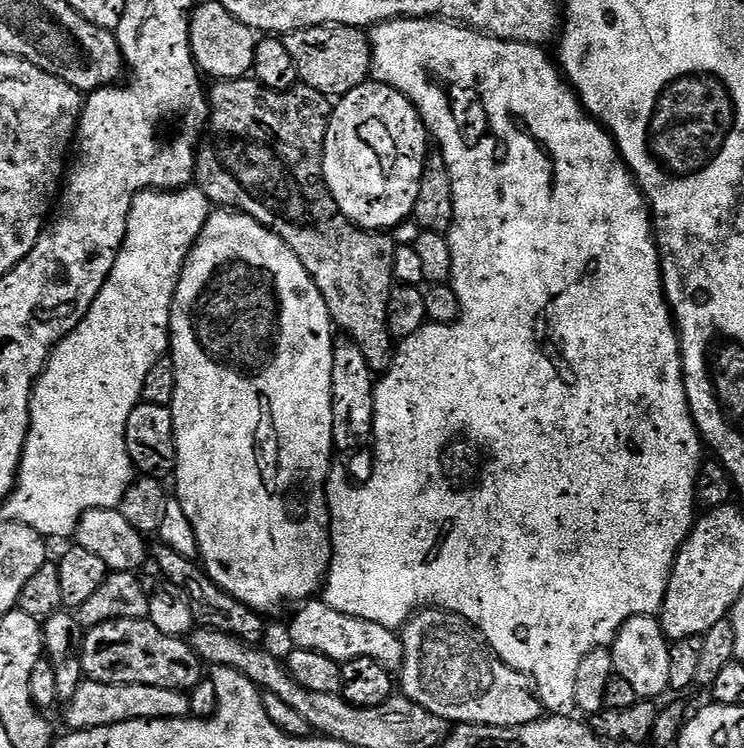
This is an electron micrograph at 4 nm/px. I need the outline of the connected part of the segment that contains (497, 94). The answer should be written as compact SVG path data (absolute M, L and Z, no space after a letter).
M401 18L401 19L398 19L398 20L386 20L386 21L384 21L384 23L382 23L382 24L377 24L377 25L375 25L375 27L373 27L373 28L372 28L372 29L371 29L371 32L370 32L370 39L371 39L371 41L372 41L372 76L373 76L373 77L374 77L374 80L375 80L375 83L377 83L377 84L385 84L385 85L386 85L386 86L390 86L390 87L391 87L391 88L393 88L393 89L394 89L394 90L398 90L398 91L399 91L399 92L400 92L400 93L401 93L401 94L403 94L403 95L404 95L404 97L405 97L405 98L407 98L407 100L408 100L408 101L409 101L409 102L410 102L410 103L411 103L411 104L412 104L412 105L413 105L413 106L415 106L415 107L416 107L416 109L417 109L417 110L418 110L418 114L419 114L419 115L420 115L420 117L422 117L422 119L424 119L424 126L425 126L425 128L427 128L427 129L428 129L428 131L429 131L429 133L430 133L430 136L431 136L431 139L432 139L432 140L433 140L433 141L435 141L435 143L436 143L436 140L437 140L437 142L438 142L438 143L440 143L440 148L438 148L438 154L439 154L439 156L441 156L441 157L442 157L442 159L443 159L443 160L444 160L444 164L445 164L445 165L446 165L446 167L447 167L447 168L448 168L448 173L449 173L449 174L450 174L450 182L451 182L451 183L452 183L452 197L453 197L453 198L454 198L454 218L453 218L453 219L452 219L452 227L451 227L451 228L449 228L449 229L448 229L448 231L447 231L447 233L446 233L446 235L447 235L447 238L448 238L448 245L449 245L449 246L450 246L450 258L451 258L451 259L452 259L452 279L451 279L451 281L450 281L450 283L451 283L451 286L452 286L452 289L453 289L453 290L454 290L454 294L458 294L458 302L459 302L459 303L460 303L460 319L459 319L459 320L455 320L455 322L453 322L453 324L434 324L434 323L431 323L431 322L425 322L425 324L424 324L424 325L422 325L422 326L421 326L421 327L420 327L420 328L419 328L419 329L418 329L418 330L417 330L417 332L415 332L415 333L414 333L414 334L410 334L410 335L409 335L409 336L408 336L408 337L407 337L407 338L405 338L405 339L404 339L404 340L402 340L402 341L399 341L399 343L397 343L397 344L396 344L396 345L395 345L395 348L394 348L394 351L393 351L393 354L392 354L392 359L391 359L391 361L390 361L390 363L389 363L389 365L388 365L388 367L387 367L387 369L386 369L386 371L385 371L385 372L384 372L384 373L383 373L383 376L382 376L382 378L380 378L380 379L384 379L384 380L380 380L380 379L377 379L377 380L376 380L376 381L375 381L375 384L374 384L374 387L373 387L373 390L372 390L372 393L373 393L373 394L374 394L374 422L373 422L373 423L372 423L372 434L371 434L371 439L372 439L372 440L373 440L373 441L374 441L374 444L375 444L375 440L376 440L376 461L374 461L374 462L373 462L373 464L372 464L372 473L370 473L370 474L369 474L369 476L368 476L368 481L366 481L366 482L365 482L365 484L364 484L364 485L362 485L362 486L361 486L361 488L355 488L355 486L354 486L354 485L352 485L352 484L351 484L351 482L350 482L350 481L348 481L348 476L347 476L347 474L346 474L346 473L344 473L344 472L343 472L343 470L342 470L342 469L340 469L340 468L339 468L339 466L336 466L336 467L333 467L333 468L332 468L332 469L331 469L331 471L329 471L329 473L328 473L328 483L327 483L327 485L326 485L326 499L327 499L327 501L328 501L328 519L329 519L329 521L330 521L330 535L331 535L331 538L332 538L332 561L330 561L330 562L329 562L329 563L328 563L328 575L327 575L327 576L325 576L325 578L324 578L324 582L323 582L323 585L322 585L322 599L323 599L323 601L324 601L324 603L325 603L325 604L329 604L329 606L331 606L331 608L333 608L333 609L334 609L334 610L338 610L338 611L339 611L339 612L341 612L341 613L342 613L342 614L346 614L346 615L347 615L347 616L353 616L353 617L354 617L354 618L362 618L362 619L363 619L363 620L365 620L365 621L366 621L366 622L378 622L378 626L386 626L386 627L387 627L387 628L390 628L390 629L393 629L393 630L400 630L400 629L403 629L403 627L404 627L404 625L405 625L405 624L407 624L407 623L408 623L408 621L409 621L409 620L411 620L411 619L412 619L412 617L413 617L413 616L415 616L415 615L416 615L416 613L417 613L417 612L419 612L419 611L421 611L421 610L423 610L423 609L425 609L425 608L440 608L440 609L441 609L441 610L442 610L442 611L444 611L444 612L453 612L453 613L454 613L454 614L458 614L458 615L459 615L459 616L461 616L461 617L462 617L462 618L466 618L466 619L467 619L467 620L469 620L469 622L471 622L471 624L472 624L472 625L473 625L473 626L474 626L474 627L475 627L475 628L476 628L476 629L477 629L477 630L478 630L478 631L480 631L480 632L481 632L481 633L482 633L482 634L483 634L483 635L484 635L484 641L485 641L485 642L487 642L487 644L488 644L488 647L489 647L489 648L491 648L491 649L492 649L492 651L493 651L493 652L495 652L495 653L496 653L496 657L497 657L497 658L499 658L499 660L500 660L500 661L501 661L501 662L503 662L503 663L504 663L504 664L509 664L509 666L511 666L511 667L512 667L512 668L513 668L513 670L514 670L514 671L516 671L516 672L523 672L523 673L524 673L524 675L525 675L525 676L527 676L527 677L528 677L528 679L529 679L529 680L531 680L531 681L532 681L532 683L533 683L533 685L534 685L534 687L535 687L535 689L536 689L536 691L537 691L537 693L538 693L538 695L539 695L539 697L540 697L540 702L541 702L541 705L543 705L543 707L544 707L544 708L545 708L545 709L547 709L547 711L548 711L548 712L549 712L549 713L551 713L551 715L553 715L553 716L572 716L572 715L573 715L573 713L575 713L575 712L576 712L576 711L577 711L577 706L576 706L576 703L575 703L575 702L574 702L574 674L578 674L578 662L582 662L582 658L586 658L586 654L590 654L590 650L591 650L591 649L592 649L592 648L607 648L607 647L609 647L609 645L611 645L611 643L612 643L612 641L613 641L613 640L615 640L615 638L616 638L616 633L617 633L617 632L619 632L619 631L620 631L620 627L622 627L622 626L623 626L623 624L624 624L624 623L625 623L625 622L626 622L626 621L627 621L627 620L629 620L629 619L630 619L630 618L634 618L634 617L635 617L635 616L656 616L656 615L657 615L657 613L659 613L659 611L660 611L660 609L661 609L661 608L663 608L663 607L664 607L664 595L665 595L665 594L666 594L666 590L667 590L667 589L668 589L668 580L669 580L669 578L671 578L671 577L672 577L672 567L673 567L673 566L674 566L674 562L675 562L675 561L676 561L676 555L678 555L678 553L679 553L679 552L680 552L680 547L681 547L681 546L682 546L682 545L684 545L684 539L686 539L686 537L687 537L687 536L688 536L688 533L689 533L689 532L691 532L691 530L692 530L692 526L693 526L693 523L694 523L694 521L695 521L695 520L696 520L696 519L697 519L697 516L698 516L698 505L697 505L697 502L696 502L696 476L697 476L697 474L699 474L699 472L700 472L700 466L701 466L701 463L702 463L702 461L703 461L703 460L704 460L704 459L705 459L705 456L706 456L706 448L705 448L705 445L704 445L704 444L703 444L703 443L702 443L702 441L701 441L701 438L700 438L700 431L698 431L698 430L697 430L697 429L696 429L696 423L695 423L695 422L694 422L694 418L693 418L693 417L692 417L692 411L691 411L691 410L690 410L690 406L689 406L689 405L688 405L688 395L687 395L687 394L686 394L686 386L685 386L685 385L684 385L684 369L683 369L683 367L680 367L680 366L678 366L678 328L677 328L677 325L676 325L676 324L675 324L675 323L674 323L674 316L673 316L673 313L672 313L672 312L671 312L671 311L670 311L670 309L669 309L669 306L668 306L668 302L667 302L667 300L665 300L665 298L664 298L664 278L663 278L663 275L662 275L662 257L661 257L661 254L660 254L660 249L659 249L659 248L657 248L657 247L656 247L656 237L655 237L655 235L654 235L654 225L653 225L653 223L652 223L652 218L651 218L651 215L650 215L650 209L649 209L649 207L648 207L648 205L647 205L647 203L646 203L646 200L645 200L645 197L644 197L644 196L643 196L643 195L642 195L642 193L641 193L641 191L640 191L640 185L639 185L639 184L637 184L637 183L636 183L636 181L635 181L635 179L634 179L634 177L633 177L633 175L632 175L632 172L631 172L631 170L629 170L629 169L628 169L628 166L627 166L627 164L625 164L625 163L624 163L624 161L623 161L623 160L621 160L621 158L620 158L620 154L619 154L619 151L618 151L618 149L617 149L617 146L616 146L616 142L615 142L615 140L613 140L613 139L612 139L612 133L611 133L611 132L609 132L609 131L608 131L608 129L607 129L607 128L605 128L605 127L604 127L604 125L603 125L603 124L601 124L601 123L600 123L600 121L599 121L599 120L597 120L597 119L595 119L595 118L593 118L593 117L591 117L591 116L589 116L589 115L588 115L588 113L587 113L587 112L585 112L585 110L584 110L584 105L583 105L583 104L581 104L581 103L580 103L580 98L579 98L579 96L577 96L577 95L576 95L576 93L575 93L575 91L573 91L573 89L572 89L572 88L571 88L571 87L570 87L570 85L569 85L569 83L568 83L568 81L567 81L567 80L565 80L565 79L564 79L564 77L563 77L563 75L562 75L562 72L561 72L561 69L560 69L560 68L559 68L559 67L557 67L557 65L556 65L556 64L555 64L555 63L553 63L553 61L552 61L552 64L553 64L553 65L552 65L552 64L551 64L551 62L550 62L550 61L548 61L548 56L547 56L547 54L546 54L546 53L544 53L544 51L545 51L545 49L544 49L544 48L543 48L543 47L540 47L540 46L537 46L537 45L534 45L534 44L515 44L515 43L514 43L514 42L510 42L510 41L509 41L509 40L496 40L496 39L494 39L494 38L493 38L493 37L492 37L492 36L485 36L485 35L484 35L484 33L483 33L483 32L477 32L477 31L476 31L476 29L475 29L475 28L469 28L469 27L467 27L467 26L461 26L461 25L459 25L459 24L454 24L454 23L451 23L451 22L449 22L449 21L447 21L447 20L442 20L442 19L439 19L439 18Z

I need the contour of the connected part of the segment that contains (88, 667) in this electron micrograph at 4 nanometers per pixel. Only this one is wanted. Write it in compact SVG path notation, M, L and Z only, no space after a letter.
M115 620L102 626L94 626L84 633L80 645L80 661L87 679L103 684L137 684L138 686L162 686L162 690L178 690L189 693L200 680L205 679L206 668L199 656L192 651L187 639L162 634L158 626L147 620Z

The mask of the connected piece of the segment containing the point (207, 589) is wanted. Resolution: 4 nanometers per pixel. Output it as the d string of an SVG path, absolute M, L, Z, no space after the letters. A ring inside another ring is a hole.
M155 543L150 550L152 560L158 564L159 573L171 584L179 584L183 587L190 602L190 612L199 627L221 630L222 633L238 637L248 644L259 645L264 636L263 617L253 611L244 603L238 602L228 592L224 592L218 587L204 572L203 567L193 560L182 558L175 554L165 544ZM165 575L165 576L164 576Z

